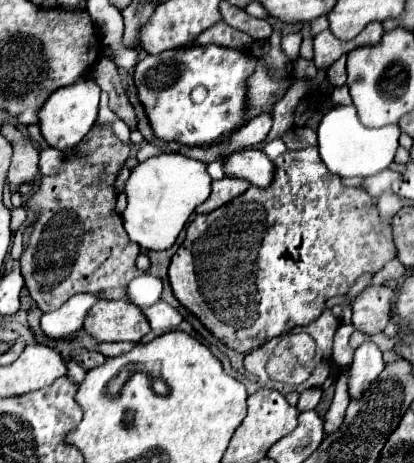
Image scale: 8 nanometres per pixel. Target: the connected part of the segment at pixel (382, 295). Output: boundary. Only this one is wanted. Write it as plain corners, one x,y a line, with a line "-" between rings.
386,284
368,286
352,302
352,324
366,334
382,332
392,314
394,290

